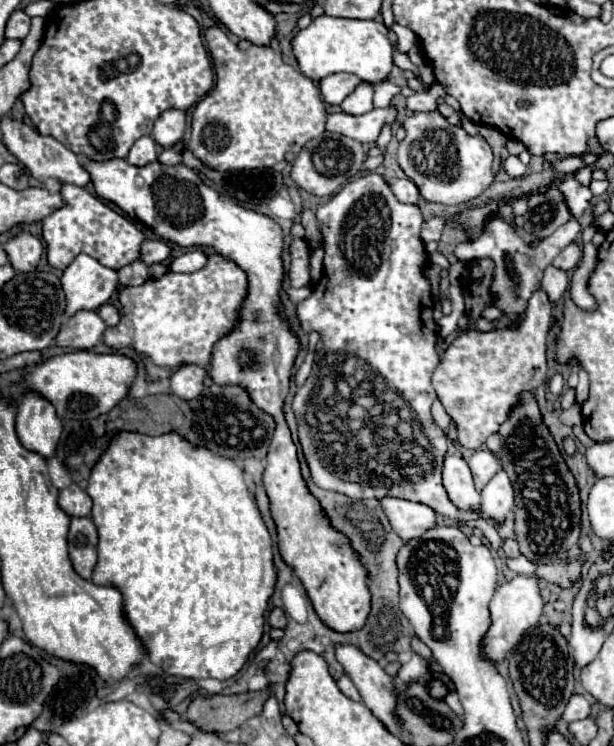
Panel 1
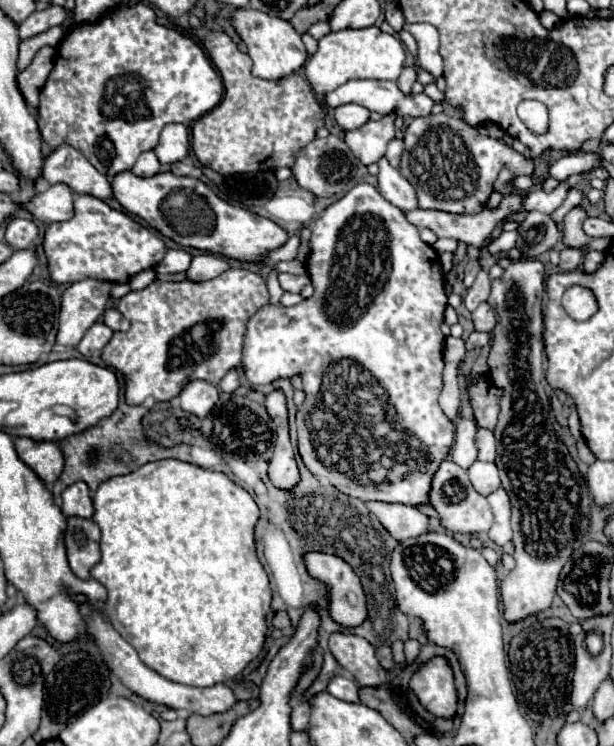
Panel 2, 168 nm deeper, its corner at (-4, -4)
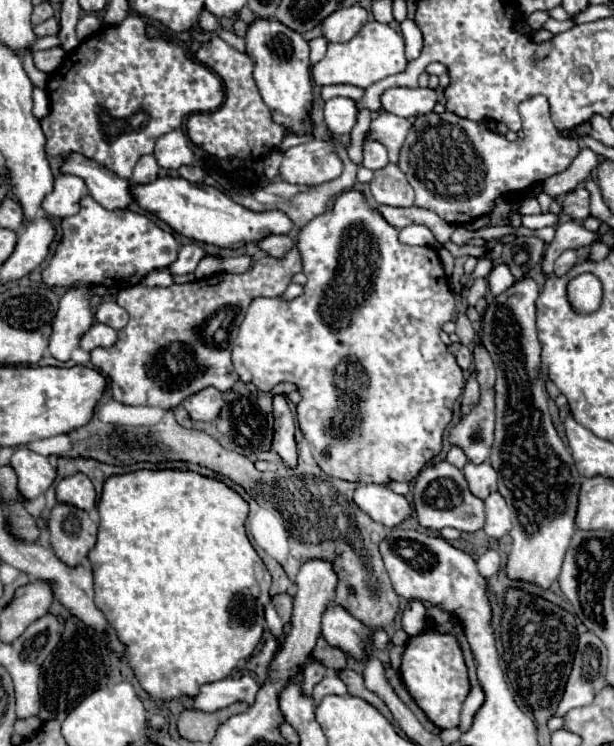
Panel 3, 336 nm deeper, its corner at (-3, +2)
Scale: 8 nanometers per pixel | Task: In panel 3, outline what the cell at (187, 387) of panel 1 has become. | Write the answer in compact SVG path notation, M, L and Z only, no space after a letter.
M209 387L209 389L203 389L201 393L185 399L183 407L191 415L191 419L213 421L219 417L219 411L223 407L223 395L221 395L221 391Z

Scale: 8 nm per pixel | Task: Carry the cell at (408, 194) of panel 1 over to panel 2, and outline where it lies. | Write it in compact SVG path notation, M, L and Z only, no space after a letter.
M384 157L378 161L378 165L380 165L380 173L378 173L378 189L380 189L380 193L390 203L400 207L402 211L416 209L418 207L416 191L408 183L408 179L404 179L398 169L390 167L390 163Z

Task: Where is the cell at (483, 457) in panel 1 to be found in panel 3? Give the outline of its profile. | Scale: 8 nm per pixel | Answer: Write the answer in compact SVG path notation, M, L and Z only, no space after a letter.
M465 463L463 475L465 475L467 483L469 483L471 493L475 497L479 497L479 499L487 499L489 493L497 491L497 473L489 463L485 463L485 465Z

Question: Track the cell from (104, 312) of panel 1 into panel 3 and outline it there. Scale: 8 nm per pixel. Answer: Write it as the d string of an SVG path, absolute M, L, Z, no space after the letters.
M105 299L105 301L97 307L97 311L95 311L95 321L97 321L97 323L103 323L103 325L109 325L109 327L115 329L115 331L121 331L121 329L127 325L129 315L127 315L127 311L125 311L123 307L119 307L113 299Z

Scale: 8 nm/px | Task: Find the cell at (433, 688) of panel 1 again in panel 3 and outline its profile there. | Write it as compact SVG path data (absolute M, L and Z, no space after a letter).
M425 619L423 631L419 635L409 637L405 645L403 659L401 659L401 681L435 727L451 729L459 725L461 705L469 695L471 685L467 677L463 651L453 635L437 633Z

